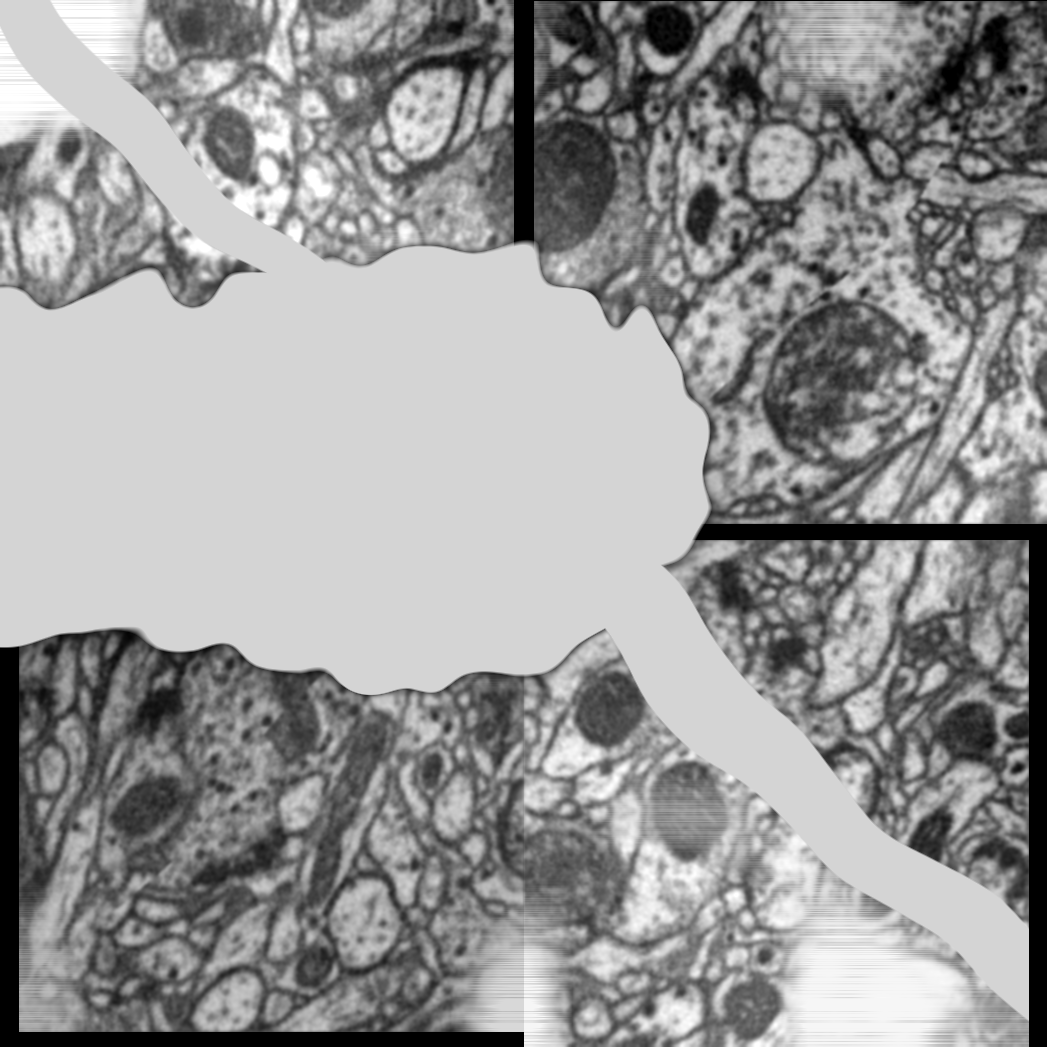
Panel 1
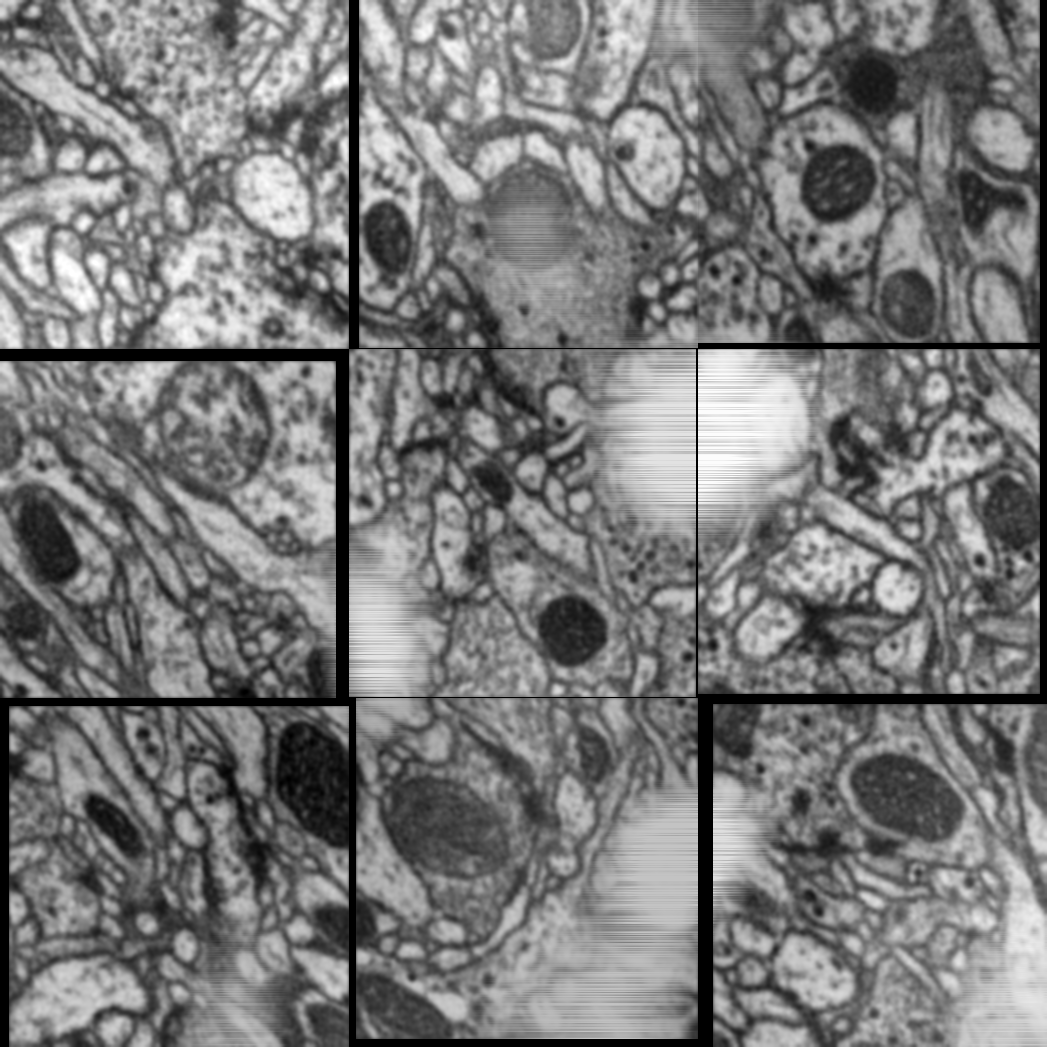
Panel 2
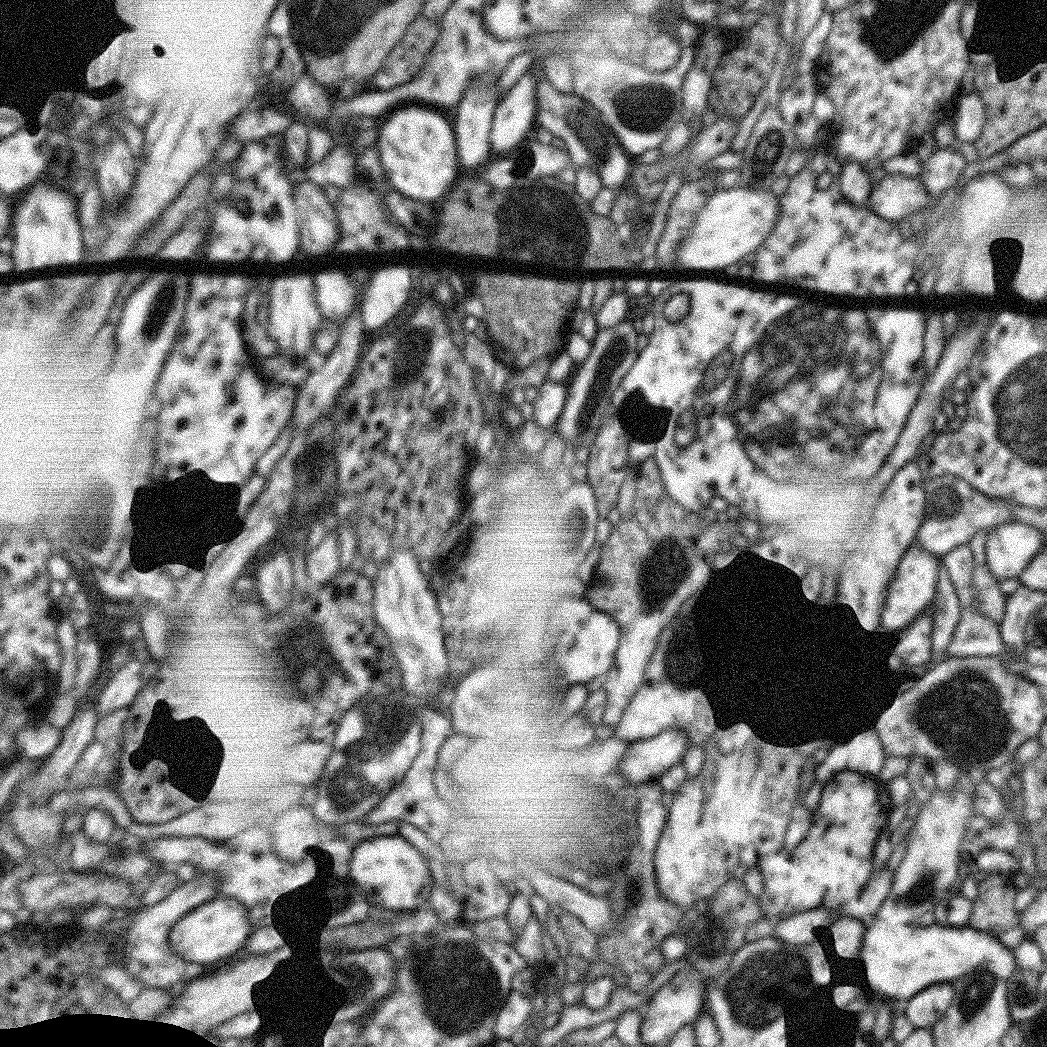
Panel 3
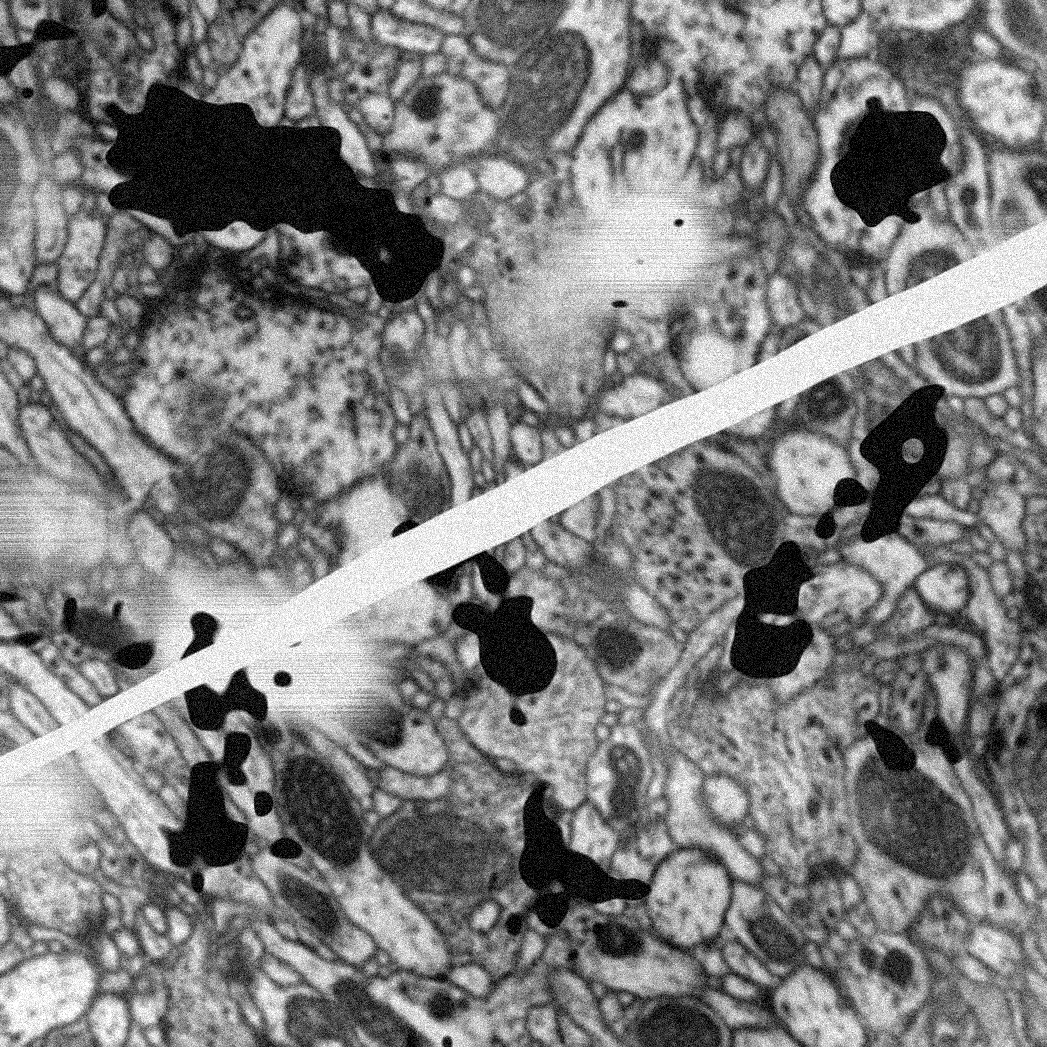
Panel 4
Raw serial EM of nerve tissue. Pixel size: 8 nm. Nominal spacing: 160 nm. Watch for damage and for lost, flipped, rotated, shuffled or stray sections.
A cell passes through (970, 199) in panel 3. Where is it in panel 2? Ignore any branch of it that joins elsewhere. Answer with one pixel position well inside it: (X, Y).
(73, 153)

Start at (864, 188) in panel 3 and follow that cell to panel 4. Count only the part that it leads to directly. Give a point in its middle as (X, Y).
(158, 253)

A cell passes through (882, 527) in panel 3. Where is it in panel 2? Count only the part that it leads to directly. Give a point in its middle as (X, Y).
(175, 668)

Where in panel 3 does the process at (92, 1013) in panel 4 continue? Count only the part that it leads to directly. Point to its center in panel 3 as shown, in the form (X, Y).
(925, 1009)

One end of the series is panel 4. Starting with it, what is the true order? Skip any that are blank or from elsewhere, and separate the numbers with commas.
4, 2, 1, 3

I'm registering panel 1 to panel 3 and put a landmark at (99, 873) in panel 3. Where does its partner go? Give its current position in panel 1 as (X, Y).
(138, 941)

